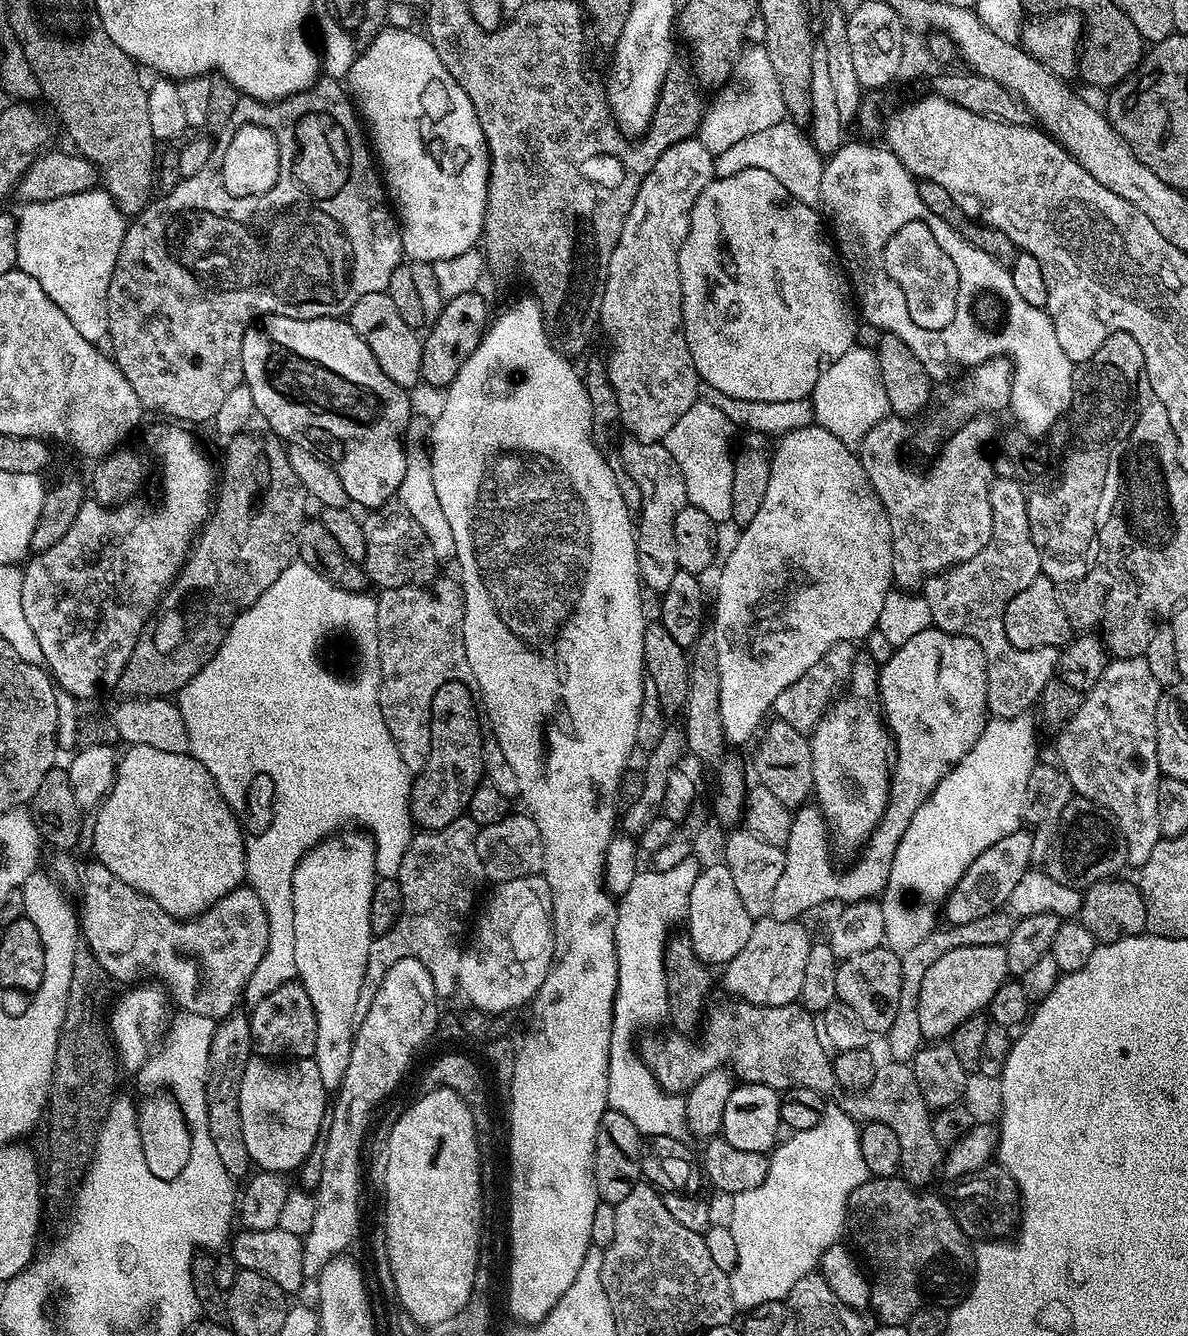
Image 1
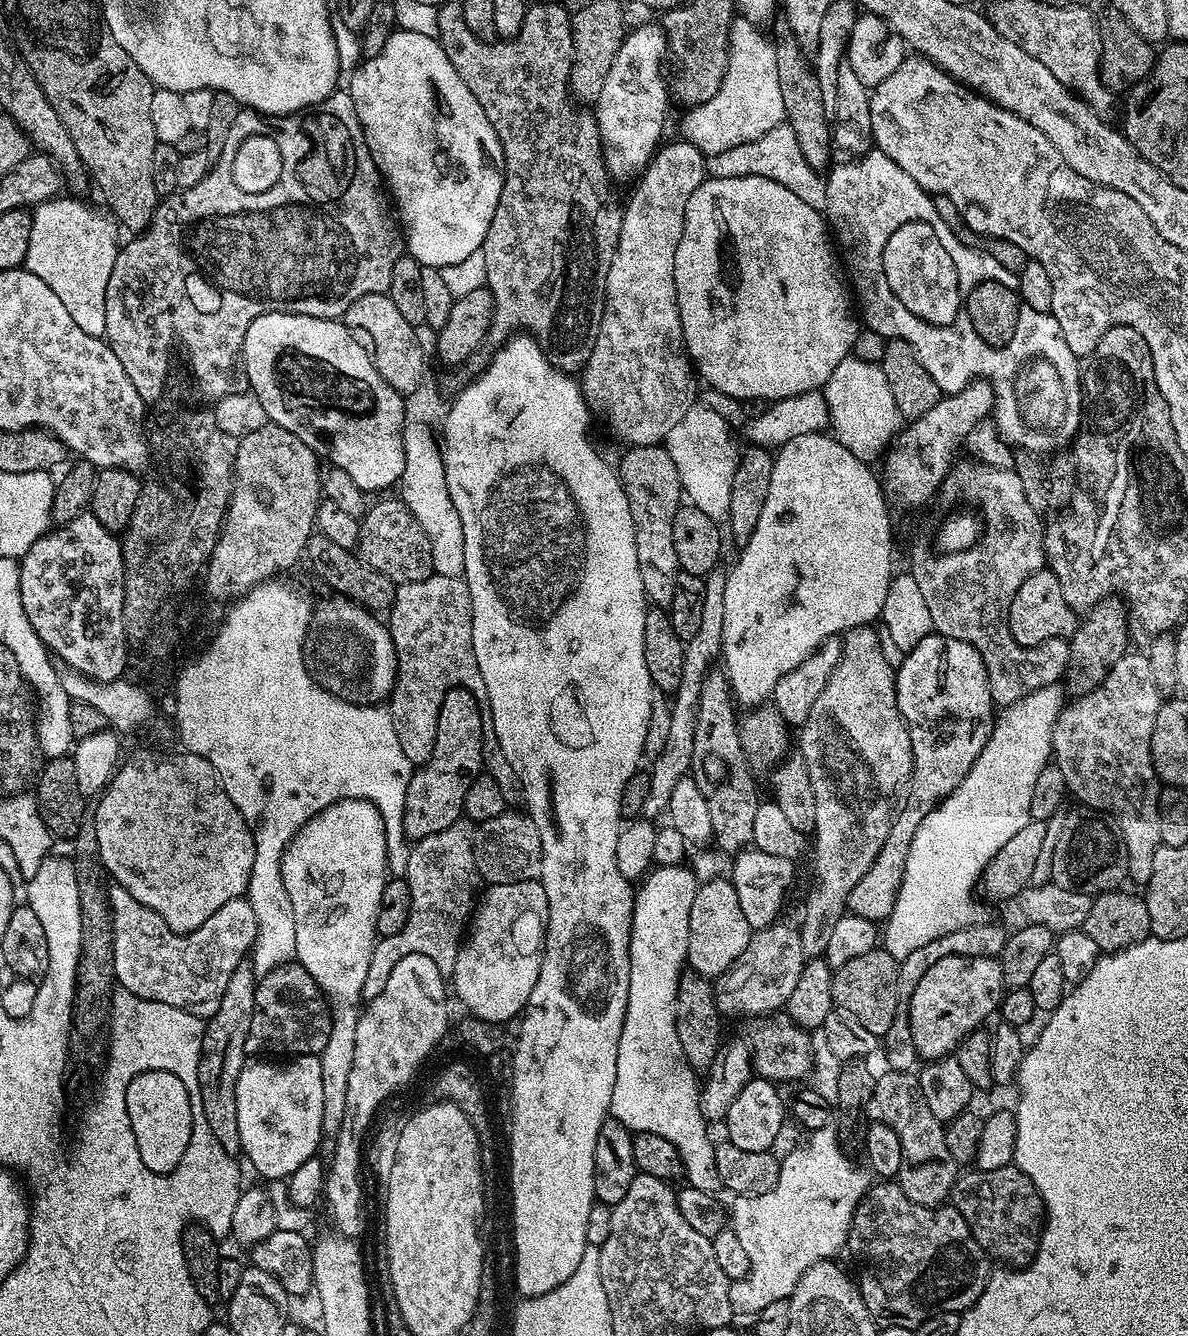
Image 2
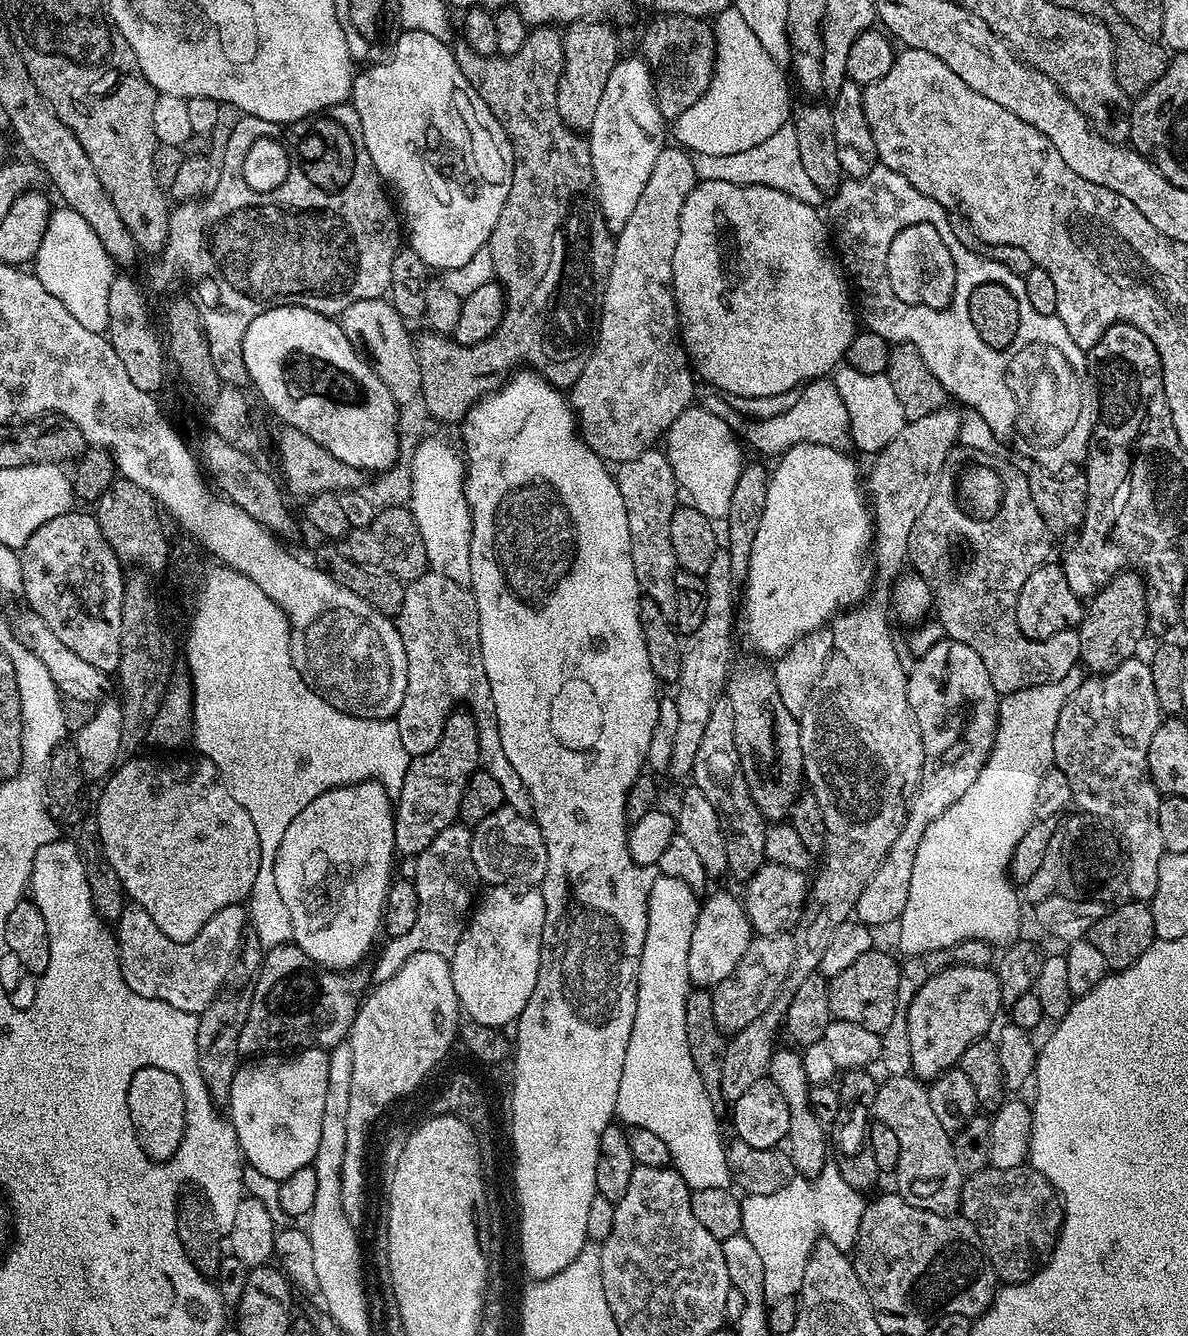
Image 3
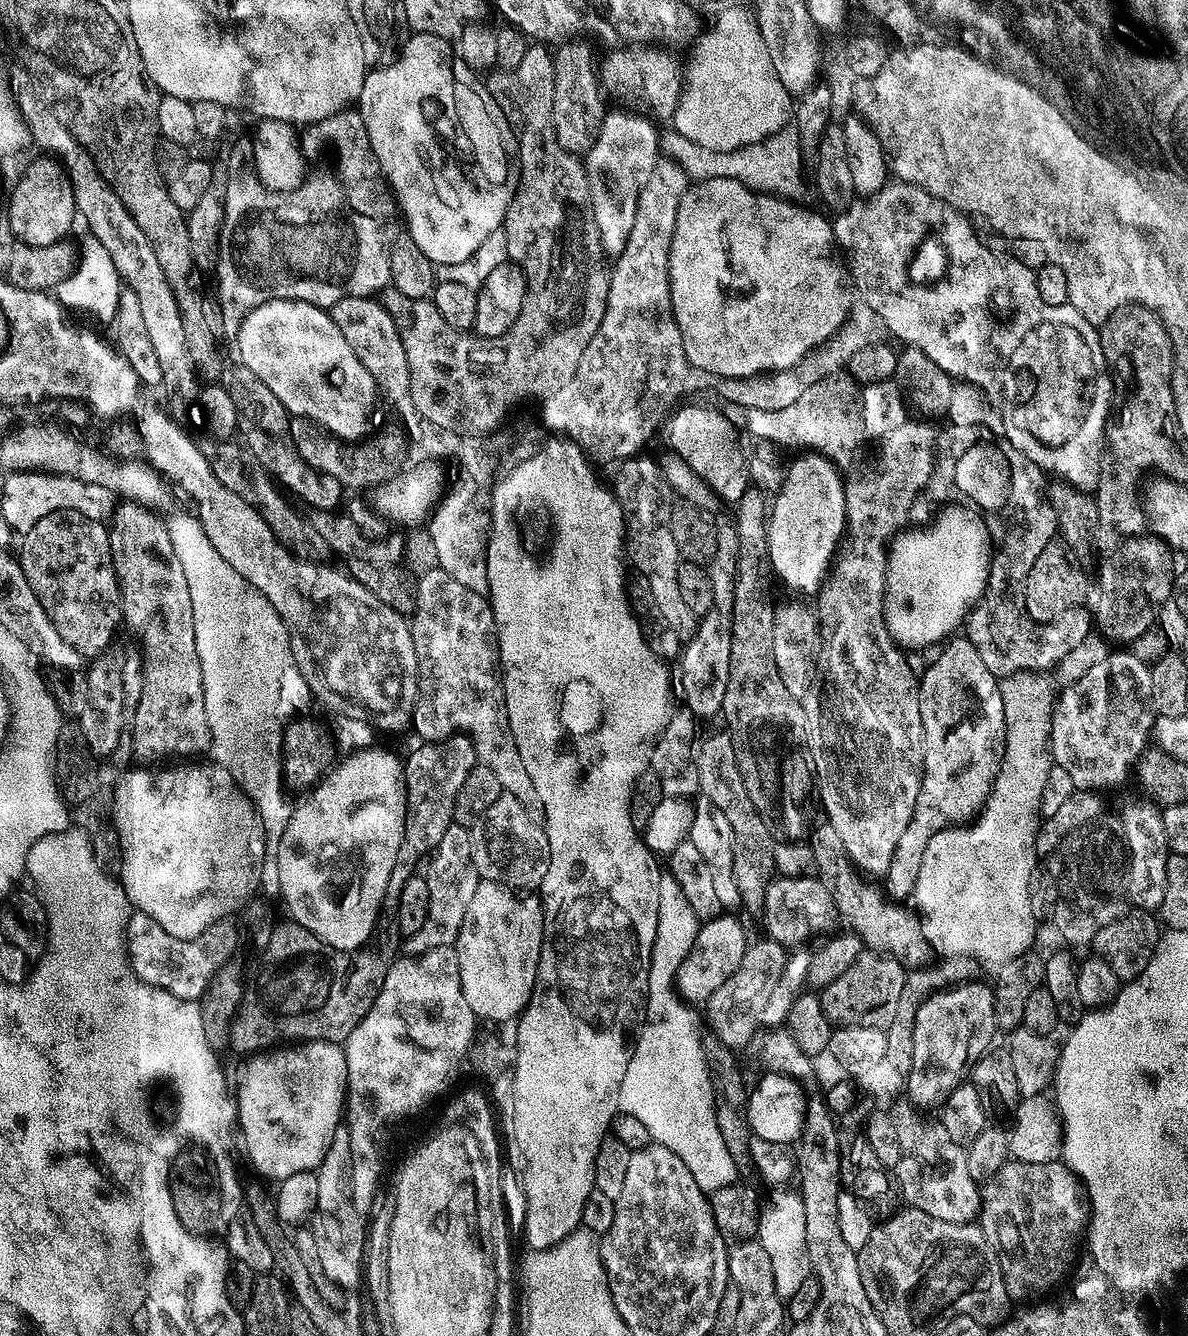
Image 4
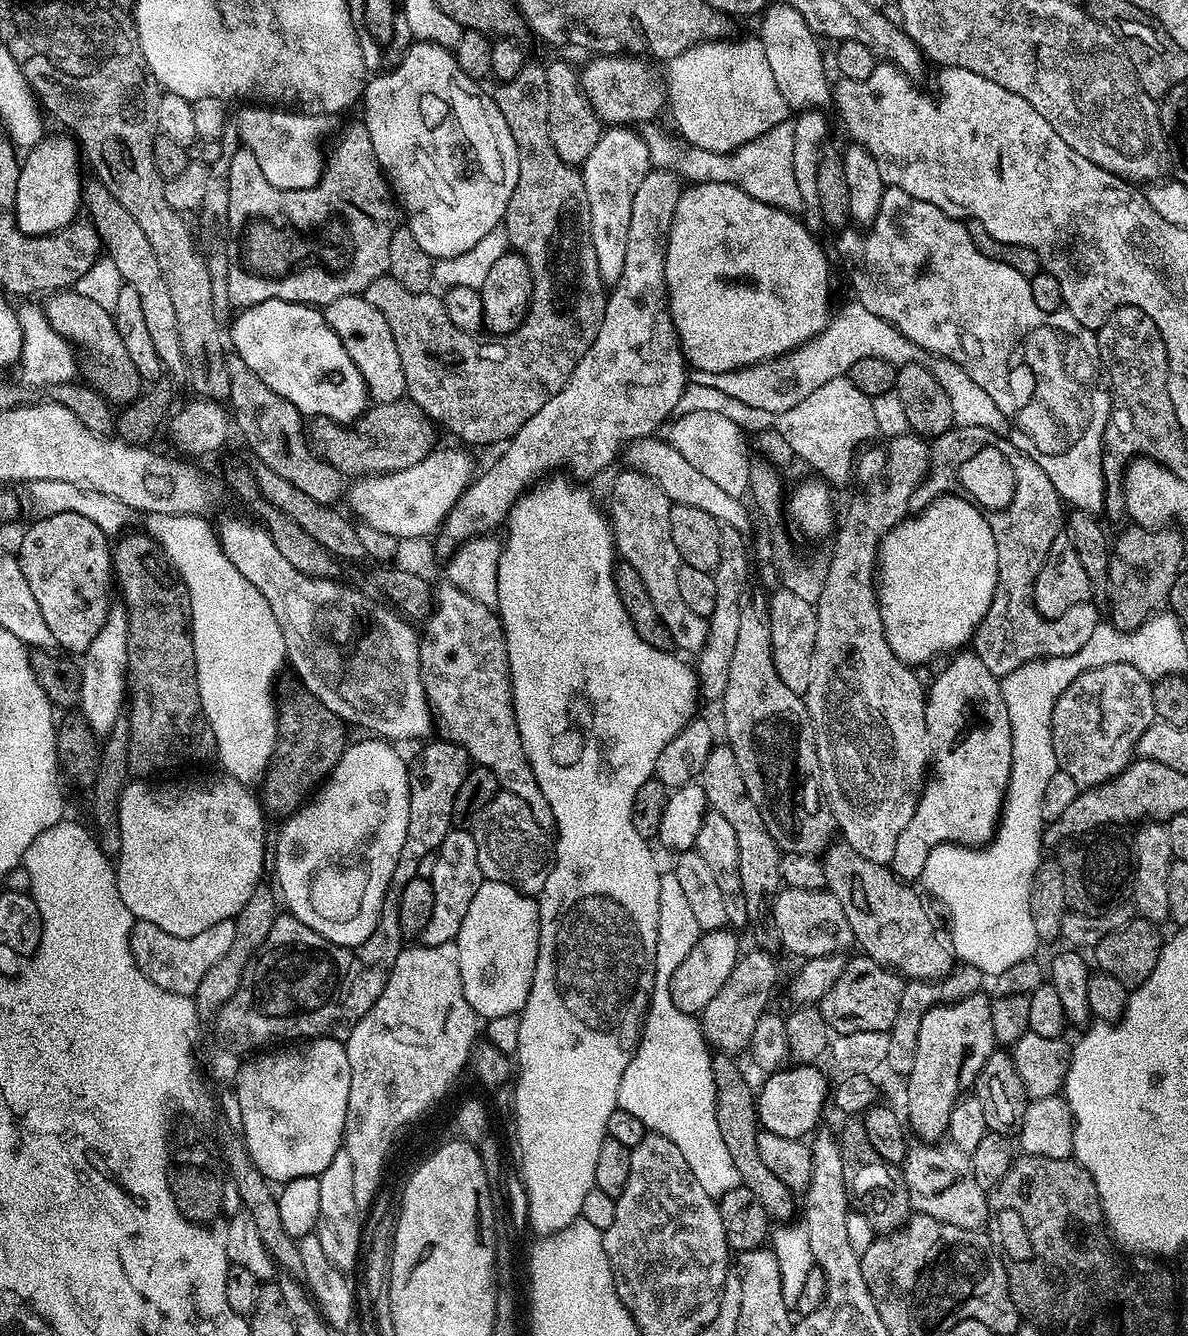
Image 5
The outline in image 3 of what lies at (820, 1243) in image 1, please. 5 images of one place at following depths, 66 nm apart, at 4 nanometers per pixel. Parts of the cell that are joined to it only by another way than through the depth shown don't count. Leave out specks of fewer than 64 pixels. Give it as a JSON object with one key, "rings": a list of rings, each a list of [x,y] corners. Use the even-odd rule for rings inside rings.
{"rings":[[[825,1163],[814,1178],[789,1179],[784,1188],[769,1196],[745,1195],[741,1199],[742,1234],[750,1238],[762,1258],[764,1299],[769,1305],[796,1296],[802,1286],[806,1262],[817,1240],[830,1241],[838,1250],[851,1253],[856,1246],[858,1226],[866,1203],[861,1189],[850,1186],[835,1163]]]}

